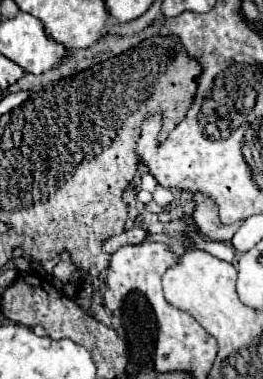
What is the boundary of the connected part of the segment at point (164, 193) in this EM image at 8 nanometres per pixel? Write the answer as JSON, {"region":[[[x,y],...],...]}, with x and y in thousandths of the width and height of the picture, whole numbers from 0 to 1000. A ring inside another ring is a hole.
{"region":[[[593,491],[593,501],[586,501],[586,533],[593,533],[593,538],[608,538],[608,544],[639,544],[654,528],[662,528],[662,512],[654,512],[639,496]]]}

